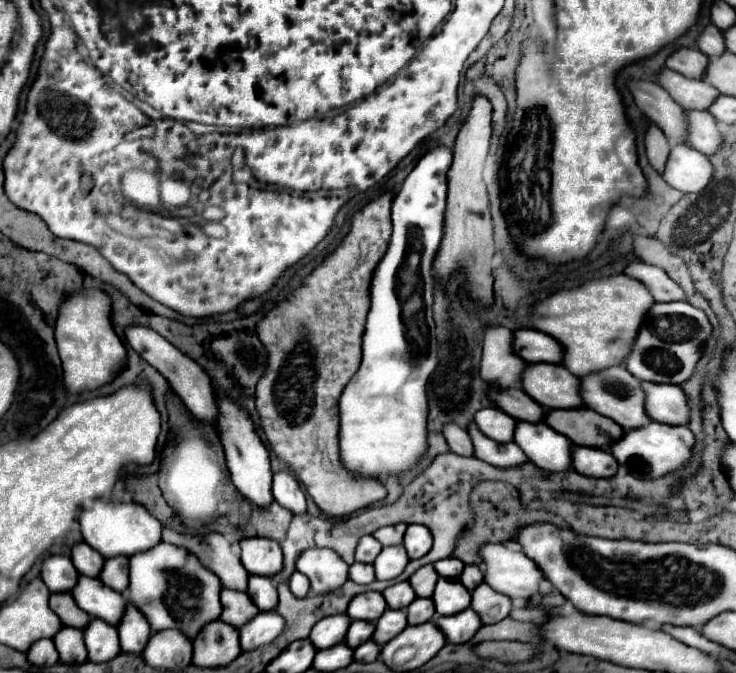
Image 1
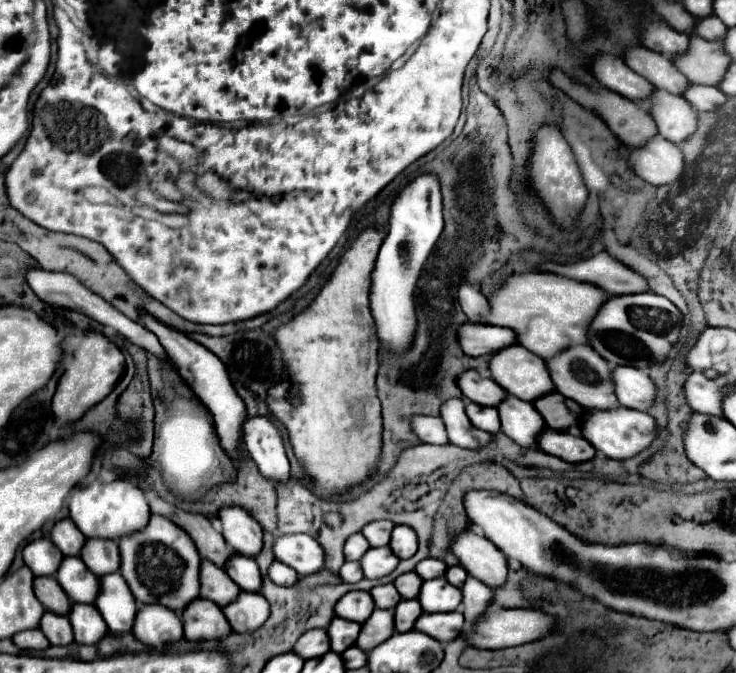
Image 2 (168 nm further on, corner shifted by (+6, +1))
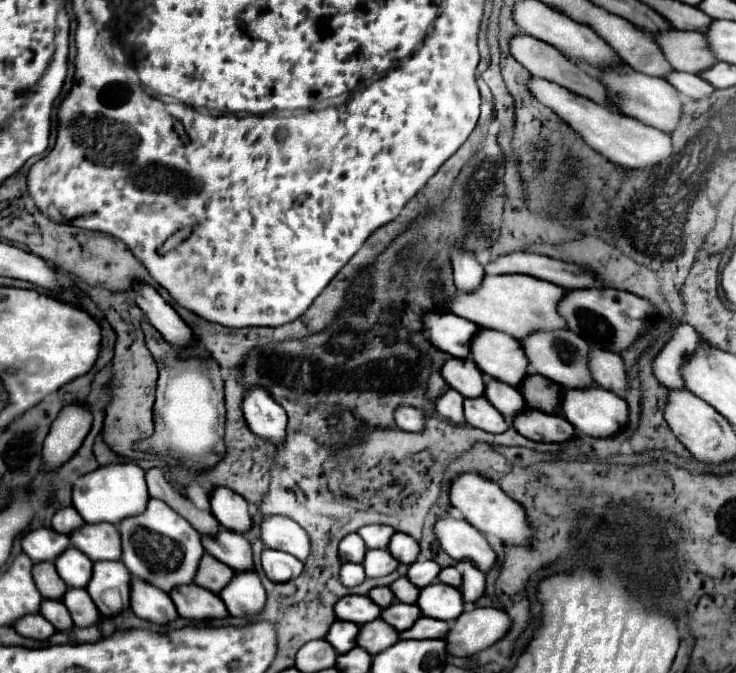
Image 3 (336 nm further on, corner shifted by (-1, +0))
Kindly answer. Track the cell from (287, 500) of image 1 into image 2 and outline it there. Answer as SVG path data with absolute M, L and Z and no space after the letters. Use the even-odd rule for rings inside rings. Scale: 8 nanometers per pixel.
M251 417L243 423L243 443L259 471L273 479L289 479L289 459L279 429L269 417Z

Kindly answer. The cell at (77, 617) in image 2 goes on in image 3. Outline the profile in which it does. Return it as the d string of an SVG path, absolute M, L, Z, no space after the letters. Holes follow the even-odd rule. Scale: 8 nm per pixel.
M70 588L66 594L64 594L64 606L68 608L72 620L76 626L80 628L88 628L88 626L94 626L98 624L100 620L100 612L98 608L92 604L92 598L88 596L86 590L80 590L80 588Z

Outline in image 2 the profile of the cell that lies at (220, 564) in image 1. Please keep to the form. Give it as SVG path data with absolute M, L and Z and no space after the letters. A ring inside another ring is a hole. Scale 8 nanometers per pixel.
M161 497L151 499L149 507L151 507L153 513L165 515L165 517L173 519L173 523L177 523L181 529L185 529L191 535L191 539L195 541L195 545L199 549L199 555L203 559L213 561L217 567L225 565L225 561L229 559L231 553L227 549L227 543L225 543L223 535L213 529L211 521L205 515L187 513L187 511L163 501Z

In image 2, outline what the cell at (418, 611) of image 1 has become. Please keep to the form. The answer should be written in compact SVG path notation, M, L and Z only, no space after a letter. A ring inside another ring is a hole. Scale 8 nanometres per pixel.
M401 599L401 603L397 603L397 607L395 607L395 631L405 633L405 631L413 629L413 625L421 613L423 613L423 609L417 603L417 599Z

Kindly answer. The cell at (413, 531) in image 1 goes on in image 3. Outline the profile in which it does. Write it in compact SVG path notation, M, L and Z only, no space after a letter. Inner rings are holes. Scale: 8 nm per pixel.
M396 532L392 536L390 544L388 544L388 552L392 556L396 556L396 560L400 560L400 564L408 564L410 566L412 562L416 562L416 558L420 554L420 546L412 536L408 536L404 532Z

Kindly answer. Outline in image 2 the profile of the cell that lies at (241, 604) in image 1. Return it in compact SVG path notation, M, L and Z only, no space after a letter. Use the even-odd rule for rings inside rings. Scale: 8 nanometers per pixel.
M207 559L201 561L199 579L201 579L199 595L203 599L211 599L219 607L225 607L231 601L235 601L241 591L237 583L233 583L233 579L229 579L229 575L221 571L221 567L213 567L213 563L209 563Z

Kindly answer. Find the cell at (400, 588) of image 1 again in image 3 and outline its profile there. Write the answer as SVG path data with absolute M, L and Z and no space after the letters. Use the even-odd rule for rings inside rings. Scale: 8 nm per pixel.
M382 586L382 588L372 588L368 592L368 596L380 606L380 608L388 608L392 602L394 602L394 594L388 586Z

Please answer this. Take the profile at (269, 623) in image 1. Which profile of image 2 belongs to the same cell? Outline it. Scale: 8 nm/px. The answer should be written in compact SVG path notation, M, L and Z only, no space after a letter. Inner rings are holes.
M241 591L241 595L237 595L237 599L223 609L223 613L233 631L255 631L269 617L269 603L261 593Z

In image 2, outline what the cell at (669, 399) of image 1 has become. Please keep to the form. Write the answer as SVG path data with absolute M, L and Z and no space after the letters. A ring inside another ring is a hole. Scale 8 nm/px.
M613 367L613 385L619 405L629 409L647 409L655 401L655 385L649 375L637 367Z

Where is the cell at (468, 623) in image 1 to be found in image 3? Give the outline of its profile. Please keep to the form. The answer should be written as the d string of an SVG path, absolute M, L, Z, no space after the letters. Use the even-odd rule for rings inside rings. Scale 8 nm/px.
M420 616L420 620L416 620L416 624L408 632L402 632L400 638L444 638L448 636L448 630L450 624L444 620Z

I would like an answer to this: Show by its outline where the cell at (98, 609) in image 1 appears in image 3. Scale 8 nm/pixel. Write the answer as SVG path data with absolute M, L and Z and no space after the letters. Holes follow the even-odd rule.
M68 546L58 558L56 558L56 570L60 578L66 582L68 588L86 588L92 578L92 560L84 556L74 546Z

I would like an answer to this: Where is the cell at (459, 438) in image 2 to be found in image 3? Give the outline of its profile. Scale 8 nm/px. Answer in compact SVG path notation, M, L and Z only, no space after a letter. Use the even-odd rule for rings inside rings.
M448 390L444 396L436 400L436 412L442 418L450 420L454 426L466 426L462 404L464 404L464 396L460 396L460 392L456 390Z

